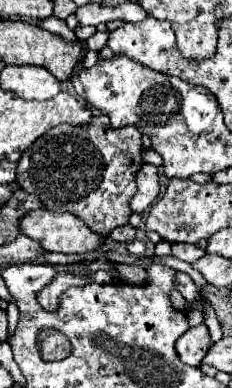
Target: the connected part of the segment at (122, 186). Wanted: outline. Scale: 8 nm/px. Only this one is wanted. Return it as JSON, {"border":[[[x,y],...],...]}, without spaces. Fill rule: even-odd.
{"border":[[[106,114],[92,116],[88,124],[84,126],[72,126],[72,124],[60,124],[48,134],[40,136],[20,158],[18,162],[18,186],[30,194],[36,194],[44,208],[56,210],[56,212],[72,212],[74,216],[80,216],[80,220],[86,222],[88,228],[96,230],[96,234],[104,234],[104,238],[116,228],[128,224],[132,210],[130,200],[132,194],[136,194],[136,172],[140,166],[144,166],[142,160],[142,134],[138,126],[124,126],[124,128],[112,128]]]}

